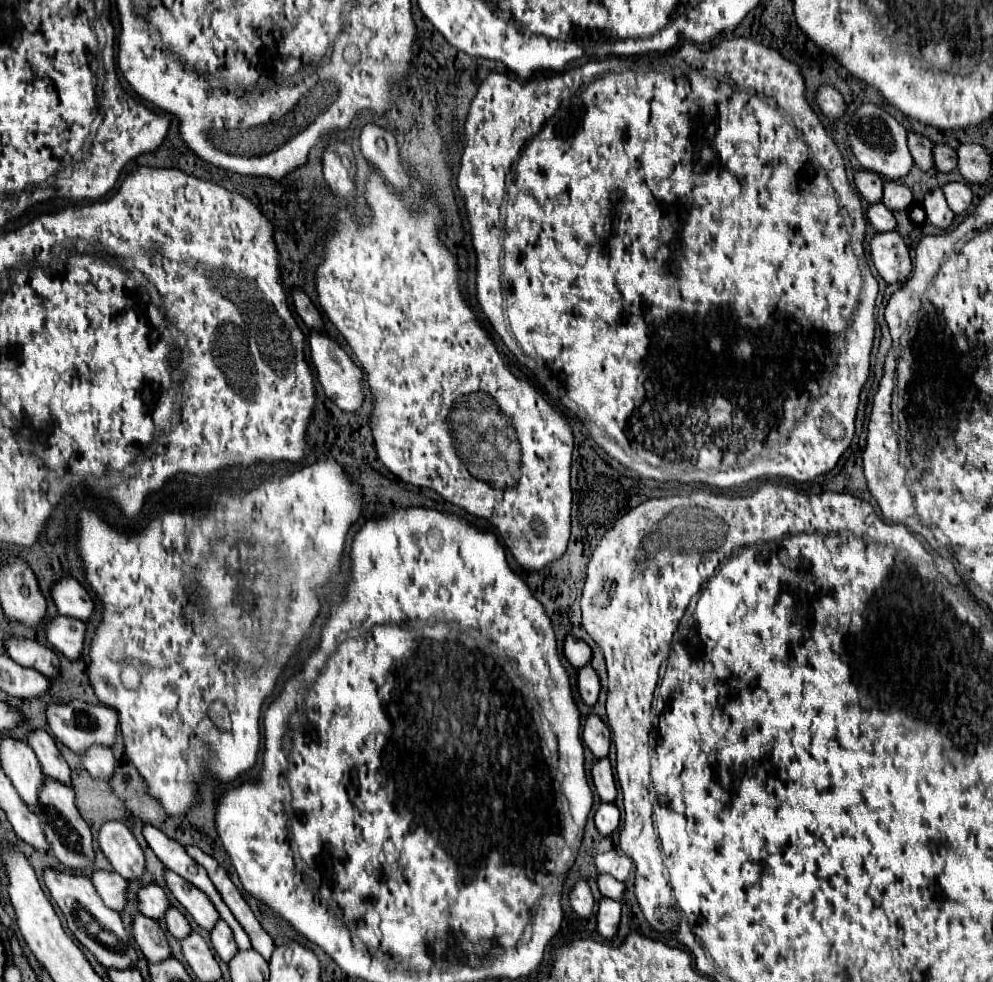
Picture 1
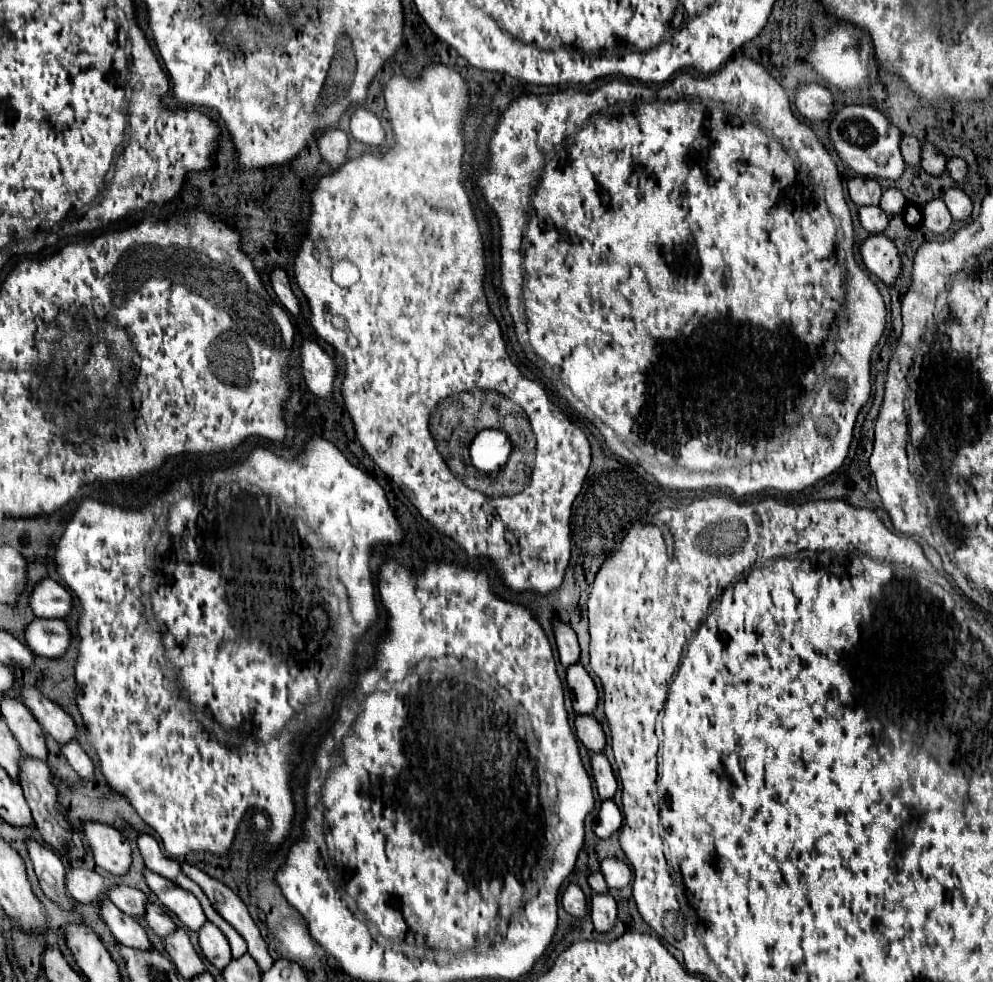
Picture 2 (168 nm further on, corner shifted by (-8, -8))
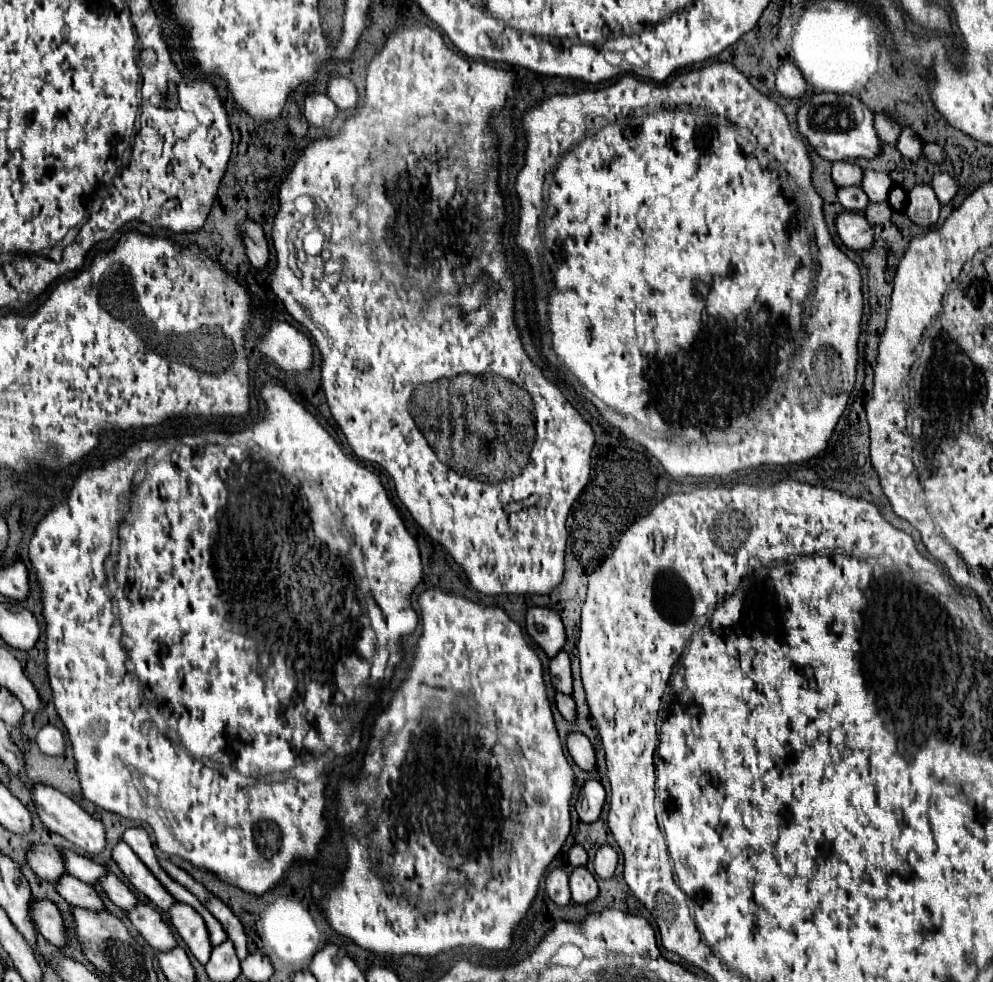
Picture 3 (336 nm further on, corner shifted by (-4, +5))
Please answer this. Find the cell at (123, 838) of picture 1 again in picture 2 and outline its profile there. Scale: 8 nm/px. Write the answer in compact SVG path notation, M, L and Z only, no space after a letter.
M84 821L82 833L98 867L110 871L112 875L124 875L128 871L130 845L118 829L96 821Z

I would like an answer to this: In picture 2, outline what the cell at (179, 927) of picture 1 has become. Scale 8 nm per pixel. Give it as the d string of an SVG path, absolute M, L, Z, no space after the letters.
M148 901L144 919L146 919L148 927L150 927L150 929L152 929L159 937L166 937L178 928L177 925L174 925L174 921L166 915L166 911L164 911L160 905L156 905L156 909L160 909L160 911L154 911L154 909L150 909L150 907L154 907L154 903Z

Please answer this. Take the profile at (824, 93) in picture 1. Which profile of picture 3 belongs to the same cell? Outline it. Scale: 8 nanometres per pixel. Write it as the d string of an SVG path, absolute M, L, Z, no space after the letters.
M786 62L776 72L776 88L786 98L802 98L806 94L806 80L794 64Z

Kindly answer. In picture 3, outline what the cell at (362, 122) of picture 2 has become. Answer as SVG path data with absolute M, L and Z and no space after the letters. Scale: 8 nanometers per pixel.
M334 76L328 82L328 96L338 106L338 110L354 112L356 106L358 106L358 90L356 90L356 86L350 80L342 78L342 76Z

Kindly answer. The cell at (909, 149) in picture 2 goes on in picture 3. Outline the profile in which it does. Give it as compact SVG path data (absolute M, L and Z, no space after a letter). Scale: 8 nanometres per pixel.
M876 114L876 128L878 128L878 132L880 132L880 140L882 140L882 142L892 144L892 146L898 144L898 138L900 138L902 128L898 126L896 120L892 120L892 118L886 116L886 114Z

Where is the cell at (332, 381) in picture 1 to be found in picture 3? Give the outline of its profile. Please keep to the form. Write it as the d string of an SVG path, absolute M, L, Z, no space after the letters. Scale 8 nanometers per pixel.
M274 322L262 336L258 350L272 358L282 370L308 372L312 368L312 340L288 322Z

